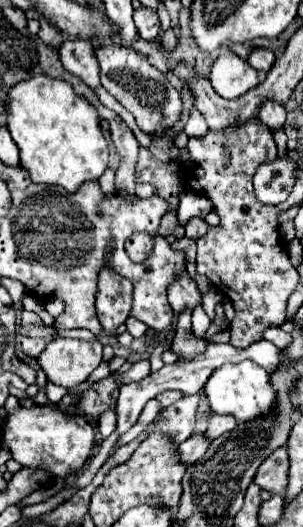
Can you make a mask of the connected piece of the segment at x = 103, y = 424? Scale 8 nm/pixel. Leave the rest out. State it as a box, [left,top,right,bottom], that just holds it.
[98,409,114,439]

